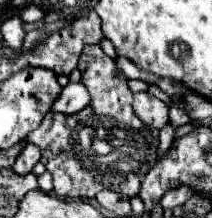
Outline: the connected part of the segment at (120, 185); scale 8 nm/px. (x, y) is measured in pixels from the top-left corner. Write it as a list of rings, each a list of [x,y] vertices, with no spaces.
[[[86,45],[78,69],[82,73],[82,85],[88,89],[92,101],[86,109],[78,111],[76,115],[60,115],[48,113],[38,129],[34,129],[26,141],[36,143],[42,149],[42,163],[54,177],[54,193],[66,199],[92,199],[102,189],[114,189],[126,197],[138,195],[142,177],[150,171],[150,165],[158,159],[158,131],[150,129],[140,123],[140,119],[132,111],[132,91],[126,85],[124,73],[120,73],[100,45]]]

